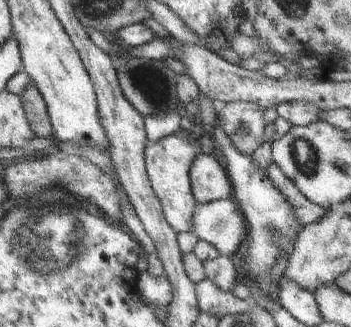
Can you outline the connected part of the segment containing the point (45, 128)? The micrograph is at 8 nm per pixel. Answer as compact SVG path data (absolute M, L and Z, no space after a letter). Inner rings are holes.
M33 84L26 86L20 96L28 123L35 135L54 139L47 105L38 88Z

